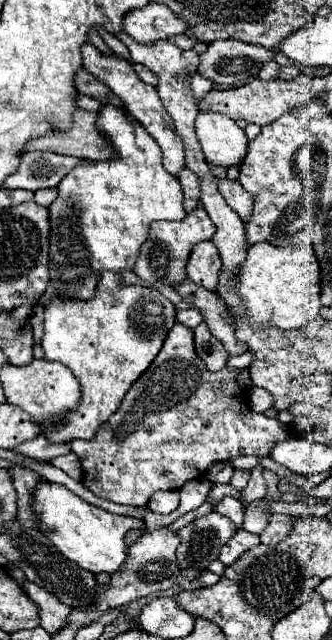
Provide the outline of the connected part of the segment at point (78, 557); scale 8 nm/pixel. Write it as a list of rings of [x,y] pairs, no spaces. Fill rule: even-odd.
[[[40,482],[36,494],[32,498],[32,510],[38,516],[40,530],[52,540],[52,544],[62,552],[66,558],[90,570],[92,574],[116,574],[120,572],[122,564],[128,560],[128,546],[124,542],[124,534],[130,528],[138,528],[138,520],[128,516],[110,514],[98,506],[84,502],[80,496],[72,494],[66,486]]]

